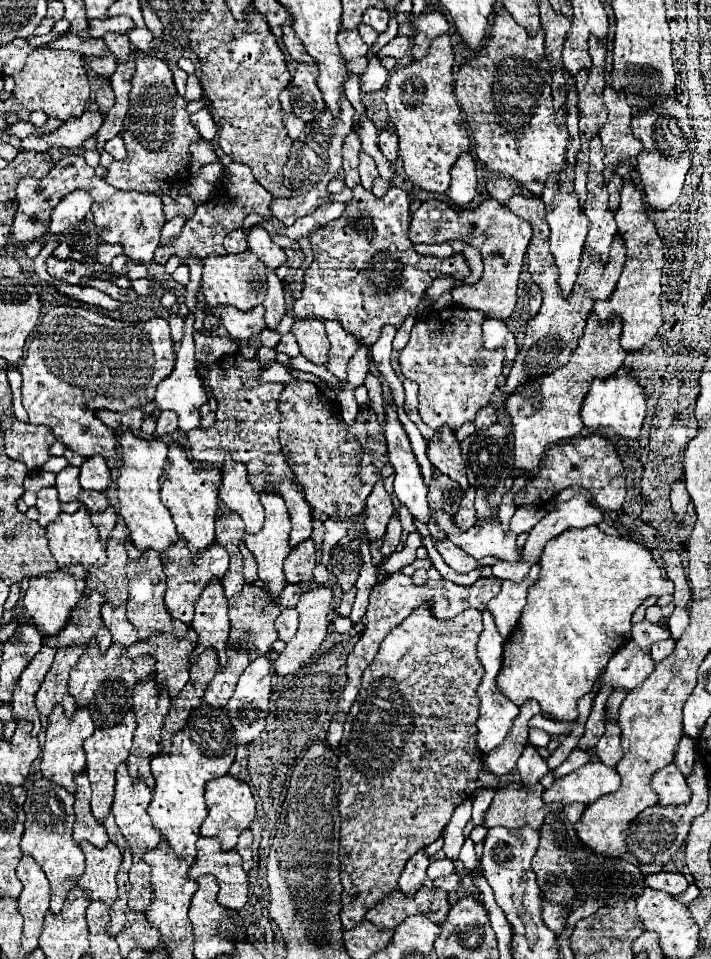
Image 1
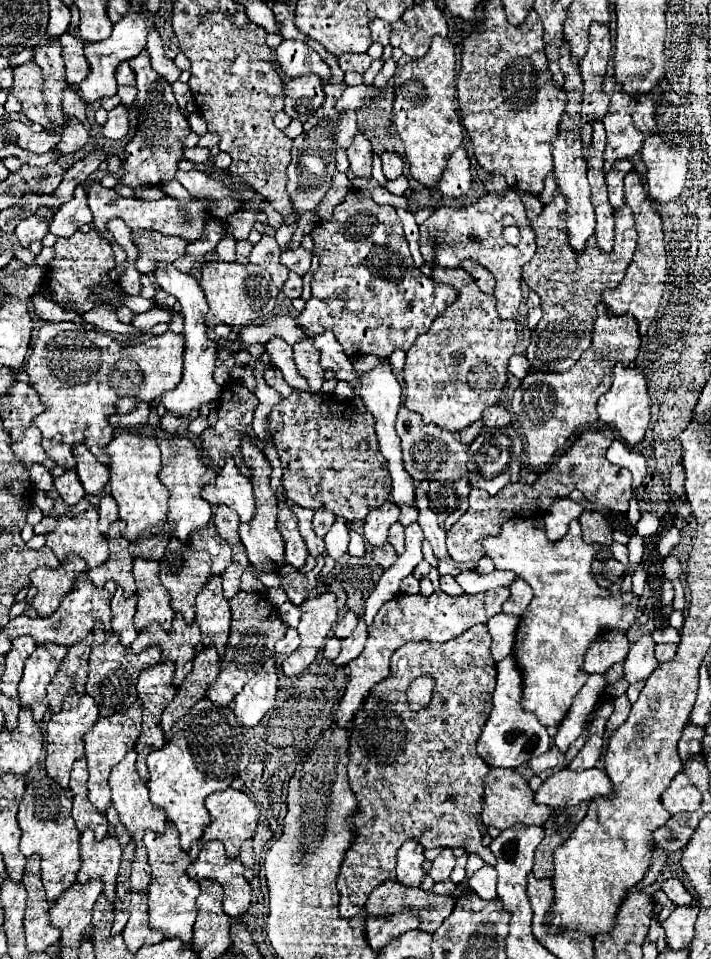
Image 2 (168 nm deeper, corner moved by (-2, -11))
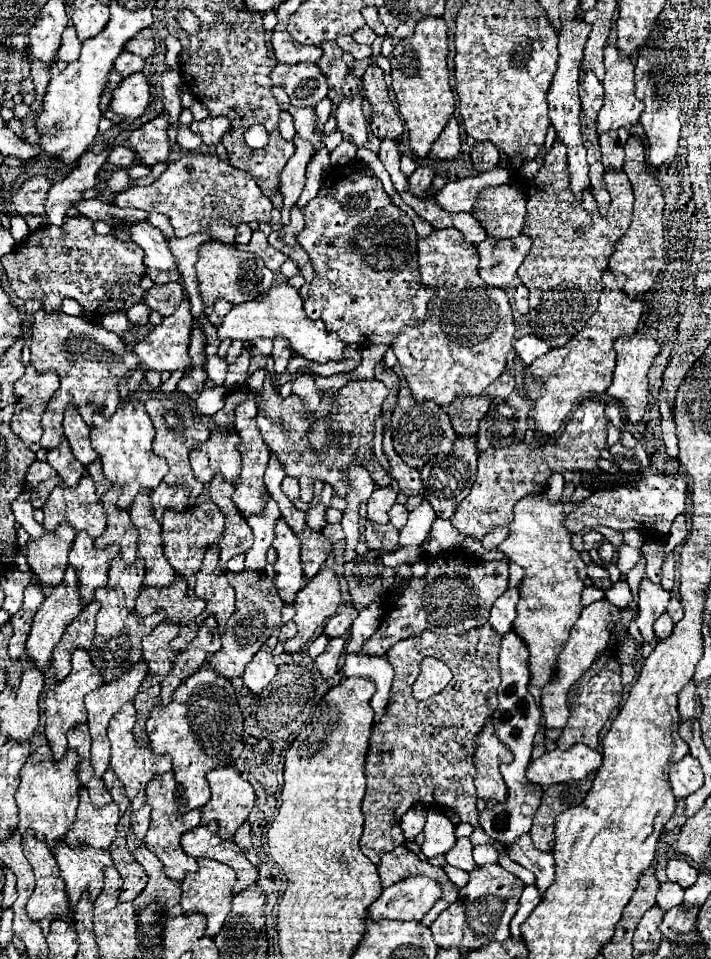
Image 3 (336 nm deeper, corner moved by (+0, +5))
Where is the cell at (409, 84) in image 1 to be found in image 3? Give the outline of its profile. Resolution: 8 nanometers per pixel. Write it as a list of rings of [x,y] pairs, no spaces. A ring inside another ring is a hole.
[[[425,18],[417,24],[411,38],[399,40],[389,56],[393,90],[399,104],[399,116],[409,132],[409,144],[417,158],[427,158],[429,148],[443,132],[455,110],[455,98],[449,86],[447,68],[447,26],[443,18]]]

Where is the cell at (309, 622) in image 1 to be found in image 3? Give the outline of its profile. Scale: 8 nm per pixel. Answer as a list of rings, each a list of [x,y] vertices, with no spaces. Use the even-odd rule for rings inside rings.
[[[331,568],[319,570],[319,574],[313,576],[309,584],[297,592],[297,614],[293,618],[297,624],[297,636],[285,642],[285,652],[293,654],[307,646],[315,632],[323,628],[325,622],[337,612],[339,604],[339,580],[335,572]]]

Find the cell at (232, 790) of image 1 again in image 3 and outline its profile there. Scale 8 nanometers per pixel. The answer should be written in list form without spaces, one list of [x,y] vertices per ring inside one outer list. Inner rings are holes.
[[[231,766],[211,770],[207,782],[211,788],[211,800],[201,808],[201,820],[203,824],[213,820],[219,822],[219,836],[231,840],[255,806],[253,786]]]

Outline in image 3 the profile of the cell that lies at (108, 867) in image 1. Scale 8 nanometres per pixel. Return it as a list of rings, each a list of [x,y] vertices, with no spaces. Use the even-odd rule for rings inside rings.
[[[81,788],[79,792],[79,808],[77,808],[77,820],[65,838],[67,846],[91,846],[109,850],[111,842],[115,840],[119,824],[119,808],[115,802],[95,808],[87,796],[87,790]]]

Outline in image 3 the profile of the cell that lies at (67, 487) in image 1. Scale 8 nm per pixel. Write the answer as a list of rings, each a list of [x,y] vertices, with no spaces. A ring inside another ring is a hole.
[[[63,440],[57,448],[49,450],[49,454],[47,454],[47,464],[51,464],[51,466],[57,470],[57,474],[61,476],[61,480],[63,480],[65,486],[69,486],[69,488],[77,486],[79,480],[81,480],[81,476],[83,476],[83,472],[85,472],[85,468],[83,468],[83,466],[77,462],[77,458],[73,456],[67,440]]]

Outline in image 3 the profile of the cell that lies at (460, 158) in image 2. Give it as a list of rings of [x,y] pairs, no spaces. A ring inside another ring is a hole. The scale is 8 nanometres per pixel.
[[[451,116],[447,128],[441,132],[437,142],[433,144],[429,158],[433,160],[453,160],[459,154],[461,148],[461,136],[459,136],[459,122],[455,116]]]

